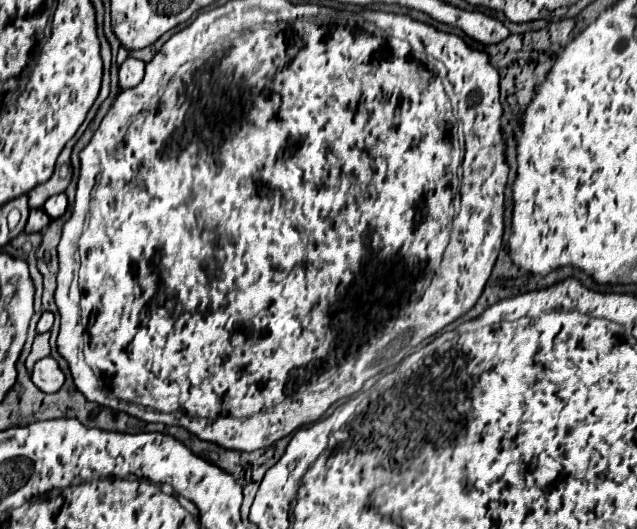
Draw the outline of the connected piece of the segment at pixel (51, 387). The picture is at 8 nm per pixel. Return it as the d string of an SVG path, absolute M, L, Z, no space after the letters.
M48 356L48 358L42 358L36 362L34 370L32 370L32 382L42 390L42 392L48 392L48 394L54 394L62 388L64 384L64 372L60 370L58 362Z

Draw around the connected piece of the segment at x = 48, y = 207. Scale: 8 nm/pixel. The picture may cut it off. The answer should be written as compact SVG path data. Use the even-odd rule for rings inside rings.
M56 194L56 196L52 196L52 198L44 204L44 210L46 210L48 216L54 220L54 218L60 218L60 216L66 212L66 206L68 206L66 194Z

